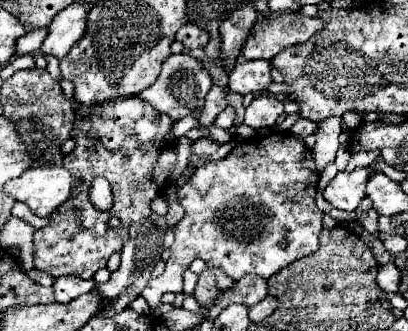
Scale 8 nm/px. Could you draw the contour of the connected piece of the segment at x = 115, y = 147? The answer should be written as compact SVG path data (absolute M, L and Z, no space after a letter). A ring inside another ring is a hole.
M137 95L79 107L71 133L75 149L63 157L65 169L73 173L73 193L49 217L49 227L35 231L35 269L51 277L75 275L91 279L95 271L107 265L113 253L123 249L123 243L129 239L129 225L151 215L151 201L161 193L177 165L173 141L167 137L173 123L171 117L155 113ZM97 175L103 175L113 191L113 209L105 213L97 211L89 201L89 185Z

